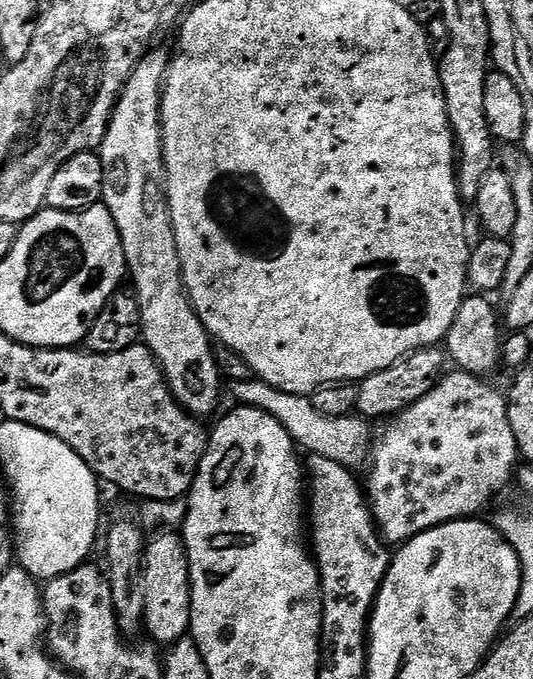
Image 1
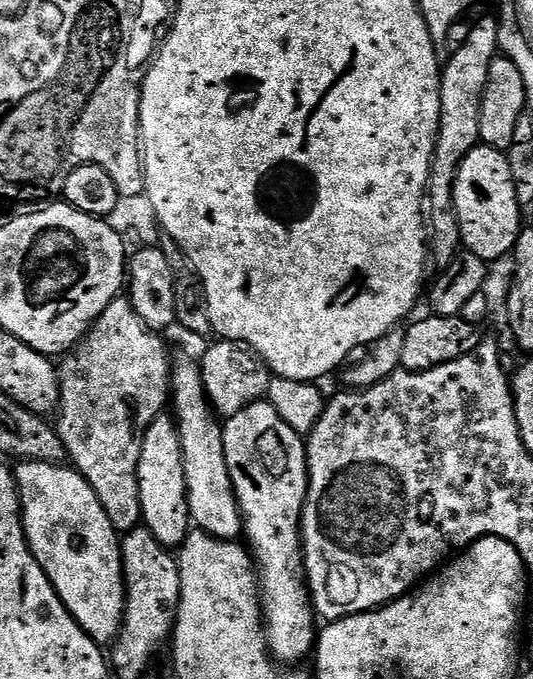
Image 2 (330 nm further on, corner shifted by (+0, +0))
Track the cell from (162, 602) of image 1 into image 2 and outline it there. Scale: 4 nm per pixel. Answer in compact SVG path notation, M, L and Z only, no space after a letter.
M161 414L157 416L154 422L150 422L150 426L146 430L146 434L142 438L142 454L138 458L138 490L140 491L140 501L142 502L142 524L143 527L150 530L150 534L154 534L154 538L158 538L158 542L162 542L162 546L169 550L179 549L190 531L190 517L188 515L188 495L186 494L186 478L184 477L184 467L182 466L182 442L180 435L176 429L176 421L171 415Z

